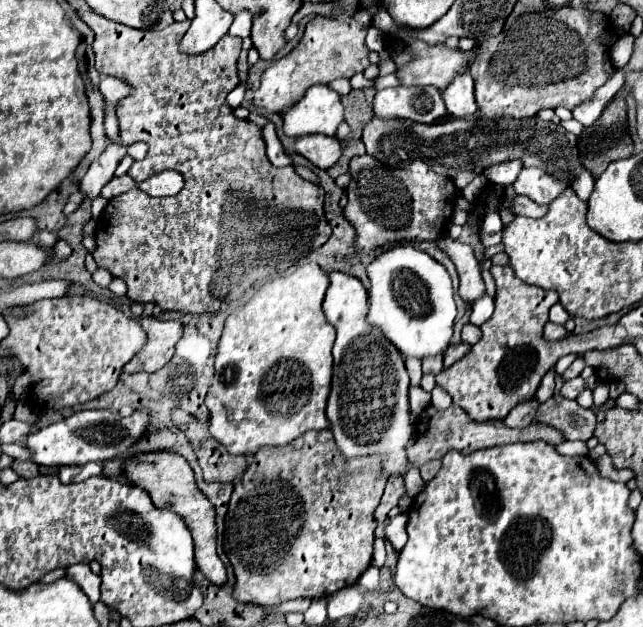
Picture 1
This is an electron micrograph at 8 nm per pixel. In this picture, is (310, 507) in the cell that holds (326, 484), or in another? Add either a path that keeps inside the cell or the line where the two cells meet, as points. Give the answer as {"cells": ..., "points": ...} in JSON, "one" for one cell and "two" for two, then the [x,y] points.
{"cells":"one","points":[[314,508]]}

